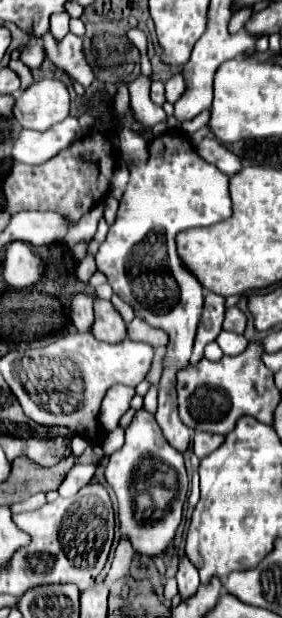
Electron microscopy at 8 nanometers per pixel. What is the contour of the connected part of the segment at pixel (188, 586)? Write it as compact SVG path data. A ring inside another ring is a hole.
M181 556L179 572L177 572L177 584L179 584L181 602L195 596L195 592L199 588L199 574L197 574L195 566L191 566L191 562L187 562L187 556Z

